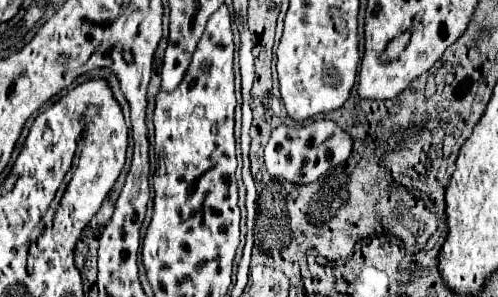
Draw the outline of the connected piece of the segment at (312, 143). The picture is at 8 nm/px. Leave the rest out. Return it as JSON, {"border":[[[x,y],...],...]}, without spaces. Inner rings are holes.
{"border":[[[315,120],[307,126],[302,126],[299,131],[298,128],[299,126],[281,124],[273,130],[269,142],[265,144],[265,150],[263,150],[265,170],[272,172],[273,177],[293,182],[293,184],[309,184],[309,182],[315,182],[321,174],[325,174],[329,168],[345,162],[351,156],[353,140],[335,122]],[[296,138],[300,138],[300,142],[288,142],[288,140]]]}

